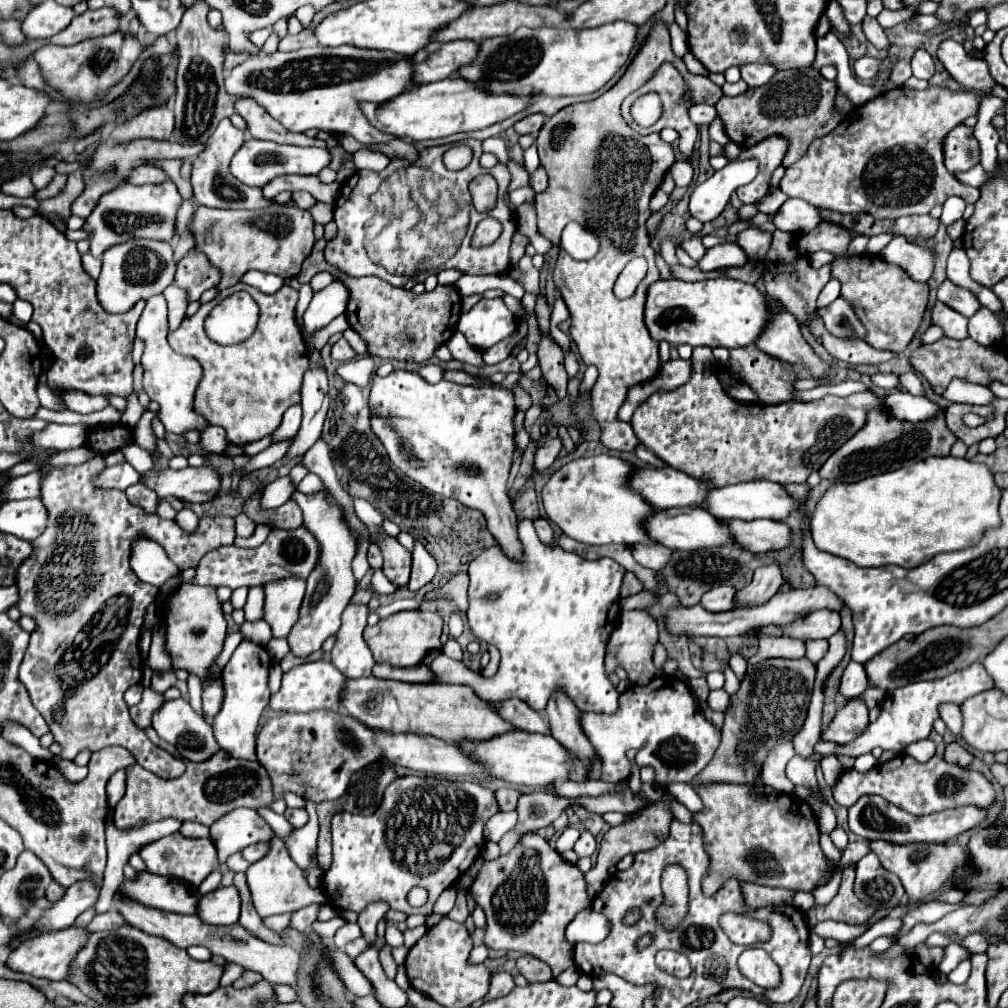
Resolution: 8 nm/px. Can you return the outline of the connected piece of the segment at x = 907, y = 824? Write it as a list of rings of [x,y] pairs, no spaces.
[[[878,795],[860,797],[856,801],[856,805],[852,805],[848,809],[848,825],[850,825],[852,833],[856,833],[864,839],[870,839],[870,841],[884,839],[884,841],[892,841],[898,845],[918,843],[918,841],[946,843],[946,841],[952,841],[958,833],[974,829],[984,817],[986,817],[986,811],[978,809],[978,807],[958,807],[958,809],[948,809],[948,811],[916,817],[916,815],[908,815],[906,811],[890,805],[888,801],[884,801]]]

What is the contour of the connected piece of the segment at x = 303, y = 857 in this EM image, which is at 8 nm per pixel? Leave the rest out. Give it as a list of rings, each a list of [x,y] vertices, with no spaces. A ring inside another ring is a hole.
[[[306,801],[306,808],[309,808],[309,821],[301,828],[293,828],[290,835],[284,839],[284,845],[292,857],[292,861],[308,871],[308,883],[310,887],[320,887],[322,885],[322,877],[324,871],[320,869],[320,865],[316,863],[314,855],[317,850],[317,839],[319,833],[319,821],[316,813],[316,803]]]

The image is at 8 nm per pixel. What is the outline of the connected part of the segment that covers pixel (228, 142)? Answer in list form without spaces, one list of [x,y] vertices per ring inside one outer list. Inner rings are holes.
[[[222,119],[218,129],[204,143],[204,151],[198,153],[198,157],[192,163],[192,177],[190,177],[194,187],[194,197],[198,199],[200,205],[216,207],[216,209],[262,209],[274,203],[274,201],[266,201],[260,189],[242,185],[230,173],[230,159],[234,157],[236,149],[242,147],[242,143],[244,143],[244,131],[236,129],[230,123],[230,119]]]

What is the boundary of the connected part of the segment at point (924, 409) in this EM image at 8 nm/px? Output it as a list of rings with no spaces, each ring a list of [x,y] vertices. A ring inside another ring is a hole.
[[[892,393],[886,397],[886,407],[900,421],[928,421],[938,413],[938,405],[926,397],[914,397],[910,393]]]

